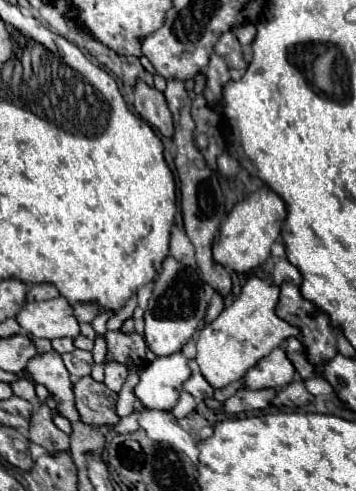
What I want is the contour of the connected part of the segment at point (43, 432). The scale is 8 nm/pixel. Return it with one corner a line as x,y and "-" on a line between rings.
39,406
31,416
31,428
29,428
29,440
33,444
43,446
49,454
67,452
69,450
69,436
61,432
53,420
51,410
47,406

